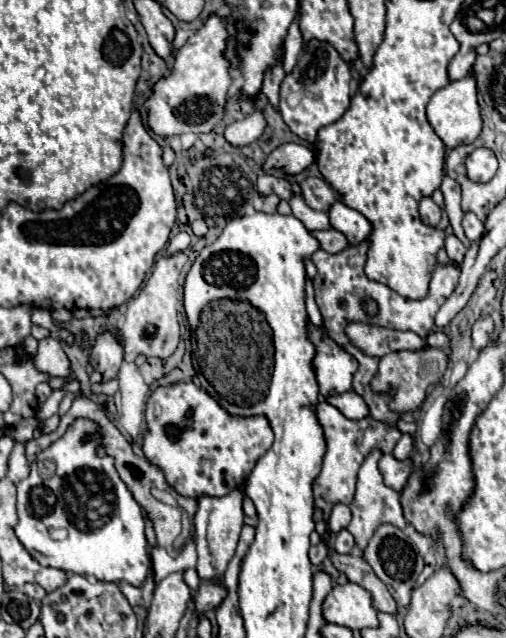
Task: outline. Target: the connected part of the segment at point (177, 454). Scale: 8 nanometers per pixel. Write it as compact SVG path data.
M194 382L158 388L146 406L146 458L164 472L166 482L182 496L224 496L244 484L258 458L272 446L272 430L264 418L232 418Z

